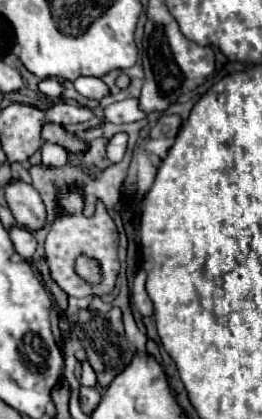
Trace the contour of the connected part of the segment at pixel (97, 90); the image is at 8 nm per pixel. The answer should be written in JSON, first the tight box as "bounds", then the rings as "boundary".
{"bounds":[74,76,108,100],"boundary":[[[80,76],[80,78],[74,80],[74,86],[76,86],[76,90],[78,90],[82,96],[86,96],[86,98],[96,98],[96,100],[100,100],[102,96],[108,94],[108,88],[106,88],[106,84],[104,84],[100,78]]]}

